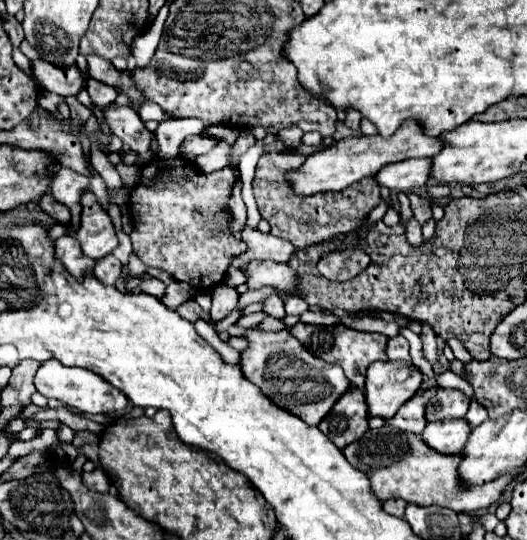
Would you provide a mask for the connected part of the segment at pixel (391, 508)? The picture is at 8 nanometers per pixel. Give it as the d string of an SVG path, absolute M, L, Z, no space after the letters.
M395 500L395 502L385 502L385 504L383 504L383 510L385 510L387 514L391 514L391 516L403 518L403 516L405 516L405 506L407 506L407 502Z

